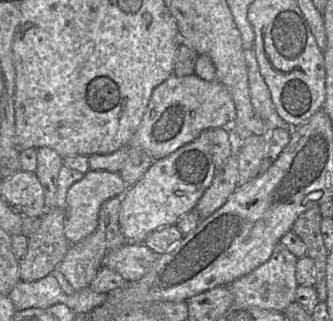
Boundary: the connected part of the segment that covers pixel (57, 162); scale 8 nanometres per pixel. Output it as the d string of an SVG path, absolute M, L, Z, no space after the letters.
M40 147L37 152L37 168L35 171L45 196L45 208L50 209L57 206L57 178L59 170L63 165L63 157L49 147Z

